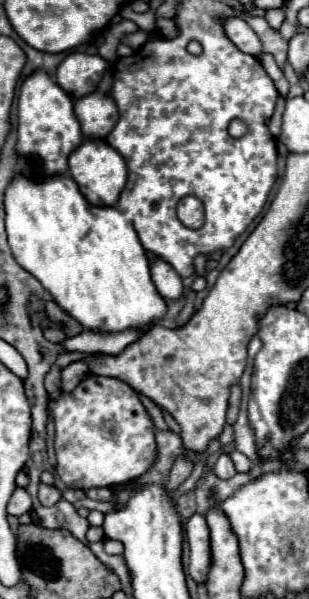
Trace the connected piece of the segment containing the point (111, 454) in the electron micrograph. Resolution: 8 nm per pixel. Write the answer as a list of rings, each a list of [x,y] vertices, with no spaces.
[[[88,375],[72,393],[62,393],[54,403],[50,403],[50,409],[56,425],[54,435],[56,471],[66,485],[76,489],[124,485],[146,473],[146,469],[152,465],[156,455],[154,423],[146,409],[142,407],[138,393],[124,381],[114,377]]]

